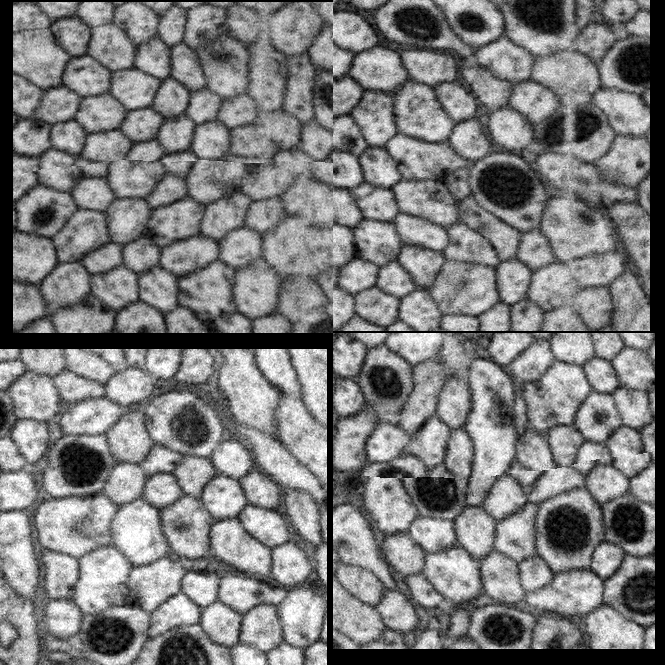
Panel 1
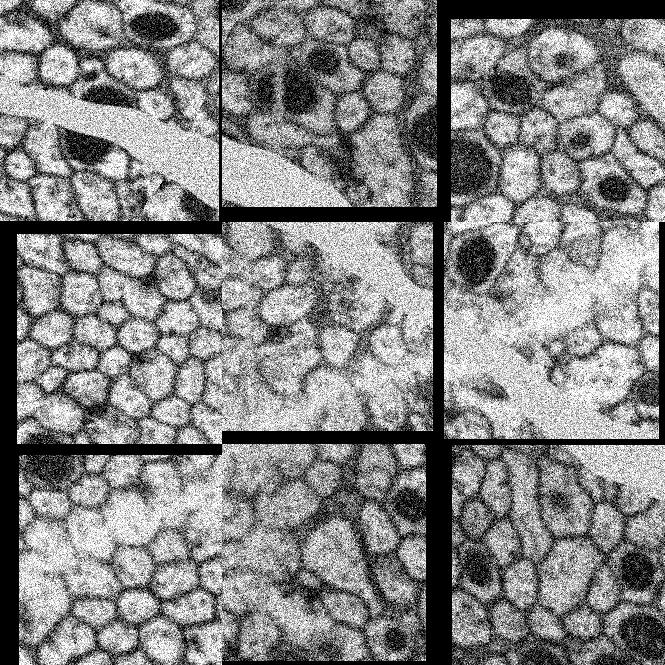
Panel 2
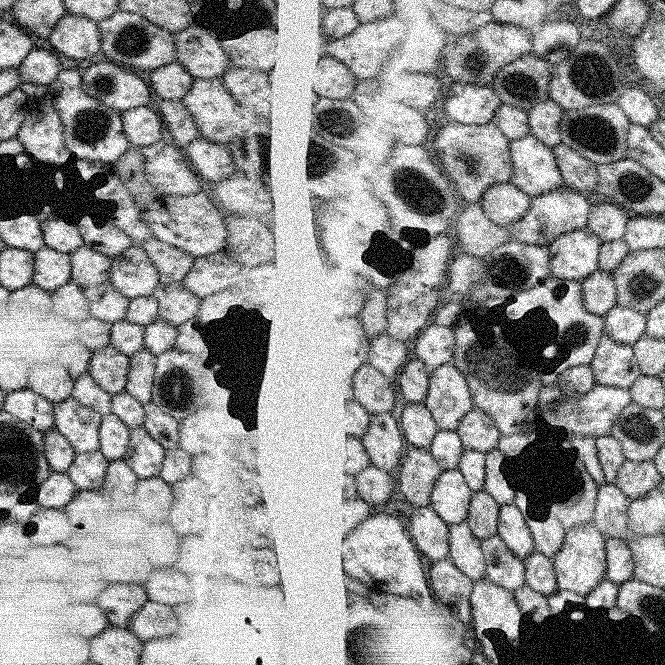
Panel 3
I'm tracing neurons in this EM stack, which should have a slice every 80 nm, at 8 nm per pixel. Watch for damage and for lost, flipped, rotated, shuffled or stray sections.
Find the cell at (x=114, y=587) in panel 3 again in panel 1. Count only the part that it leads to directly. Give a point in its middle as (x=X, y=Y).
(x=183, y=219)

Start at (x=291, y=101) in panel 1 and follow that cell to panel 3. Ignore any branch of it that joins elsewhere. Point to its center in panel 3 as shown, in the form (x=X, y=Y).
(x=355, y=420)

